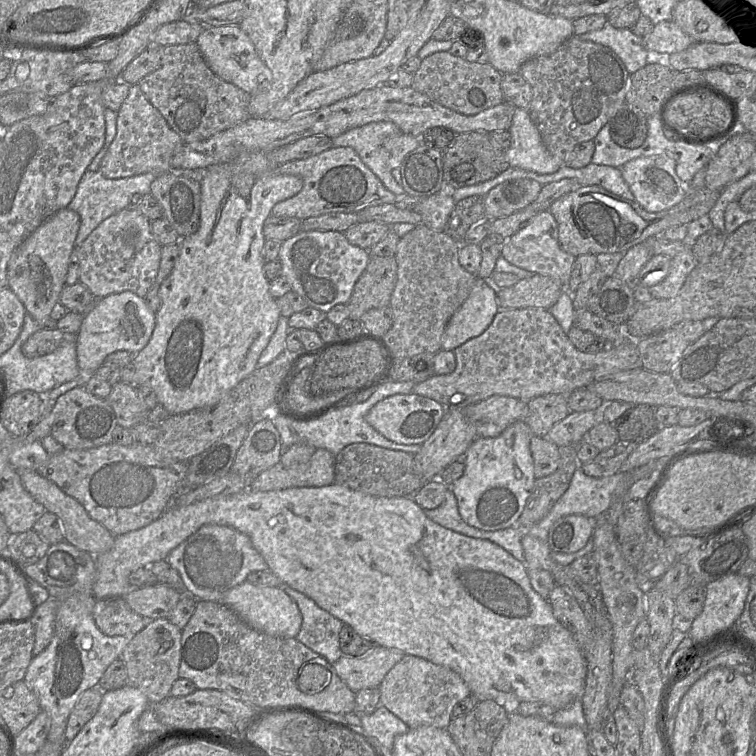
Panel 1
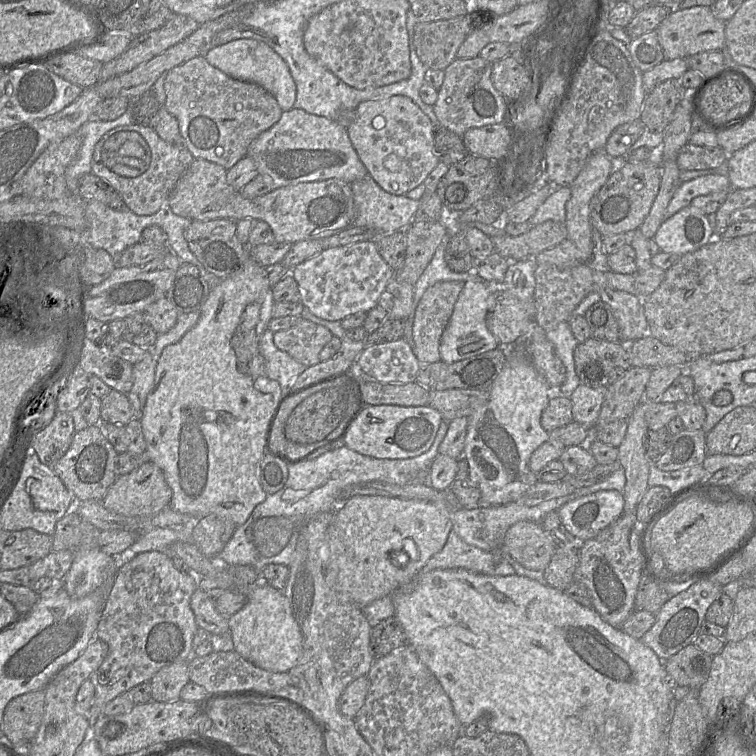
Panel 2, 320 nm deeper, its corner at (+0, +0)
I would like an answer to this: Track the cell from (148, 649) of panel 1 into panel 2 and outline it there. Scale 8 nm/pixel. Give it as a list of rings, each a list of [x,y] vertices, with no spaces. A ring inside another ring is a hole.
[[[189,661],[163,667],[150,680],[152,699],[159,702],[178,700],[189,681]]]

